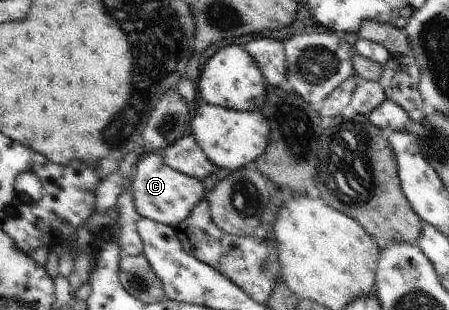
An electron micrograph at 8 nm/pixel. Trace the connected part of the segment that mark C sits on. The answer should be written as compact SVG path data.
M161 153L140 156L130 187L134 189L137 211L149 218L175 228L207 195L203 181L165 165Z

